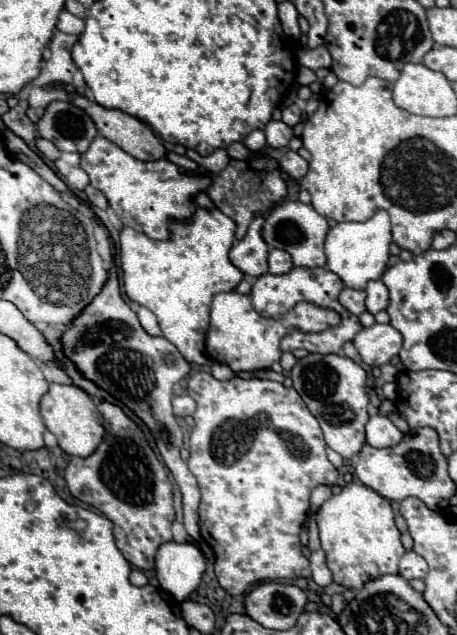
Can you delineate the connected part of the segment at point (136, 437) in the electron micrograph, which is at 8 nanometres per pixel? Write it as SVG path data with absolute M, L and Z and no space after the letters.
M100 399L98 409L104 417L104 439L92 455L72 457L64 479L76 499L94 505L114 523L116 547L126 561L142 571L154 569L158 547L172 541L170 525L174 521L174 507L166 465L158 461L142 429L120 407Z

